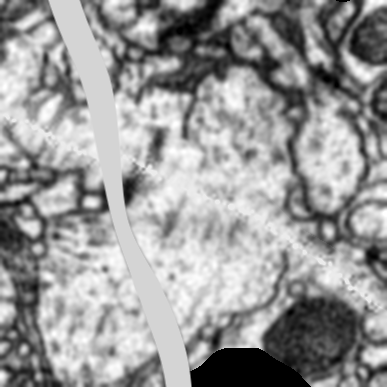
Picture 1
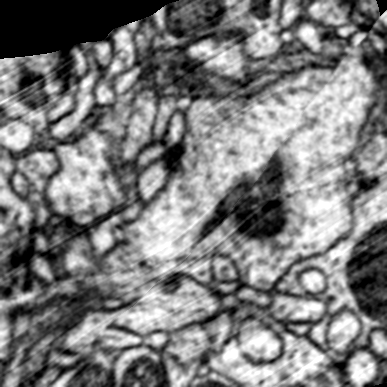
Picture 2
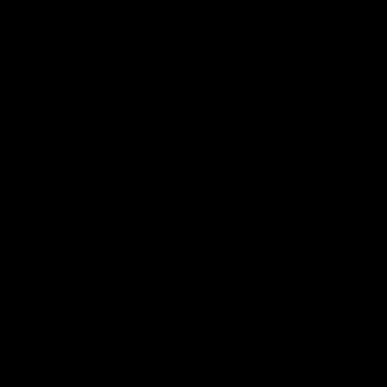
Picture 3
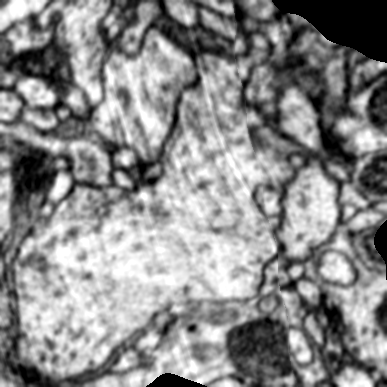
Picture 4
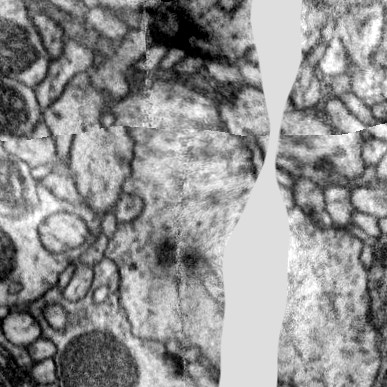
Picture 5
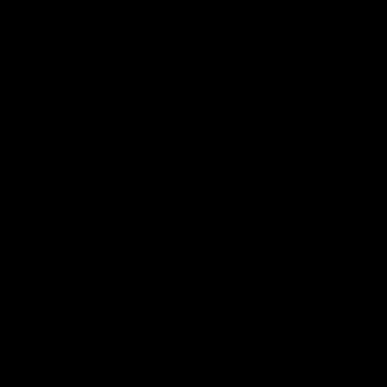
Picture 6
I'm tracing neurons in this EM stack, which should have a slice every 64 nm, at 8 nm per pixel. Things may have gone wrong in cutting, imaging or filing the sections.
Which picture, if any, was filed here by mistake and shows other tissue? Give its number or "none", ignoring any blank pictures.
none

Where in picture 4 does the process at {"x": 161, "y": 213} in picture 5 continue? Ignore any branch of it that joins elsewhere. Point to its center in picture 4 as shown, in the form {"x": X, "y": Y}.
{"x": 109, "y": 260}

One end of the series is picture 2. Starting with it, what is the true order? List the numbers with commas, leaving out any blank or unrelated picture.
2, 5, 1, 4

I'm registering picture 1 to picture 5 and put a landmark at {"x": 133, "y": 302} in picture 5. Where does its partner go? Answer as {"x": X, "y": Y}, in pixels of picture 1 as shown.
{"x": 269, "y": 272}

